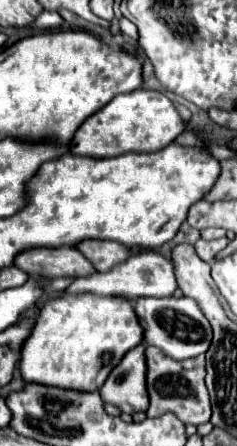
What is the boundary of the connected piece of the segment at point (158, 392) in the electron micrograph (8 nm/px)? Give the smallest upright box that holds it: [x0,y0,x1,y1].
[146,345,210,425]

